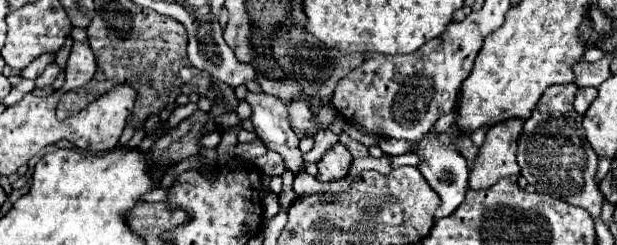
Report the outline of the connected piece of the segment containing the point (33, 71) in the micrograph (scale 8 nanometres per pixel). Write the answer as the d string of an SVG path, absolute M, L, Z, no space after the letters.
M44 53L44 57L38 57L36 61L32 61L32 65L28 65L28 69L22 69L22 77L26 79L36 79L38 75L42 75L42 71L46 69L48 63L54 61L54 53Z

